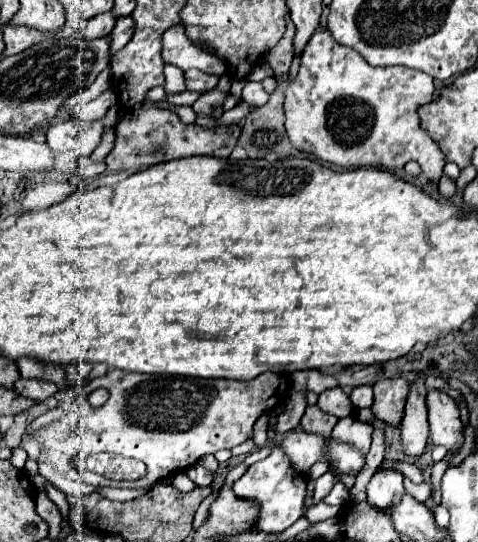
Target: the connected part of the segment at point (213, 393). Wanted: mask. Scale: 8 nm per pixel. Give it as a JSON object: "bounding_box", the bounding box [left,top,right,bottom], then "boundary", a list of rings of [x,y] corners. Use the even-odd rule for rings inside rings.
{"bounding_box":[36,369,290,487],"boundary":[[[112,369],[104,377],[92,379],[88,385],[88,395],[104,387],[110,391],[110,399],[102,407],[82,407],[76,403],[70,413],[66,413],[60,421],[48,425],[40,433],[36,433],[38,441],[50,455],[50,465],[58,469],[60,473],[66,469],[66,465],[76,457],[76,451],[80,453],[118,453],[132,459],[142,459],[146,465],[146,475],[138,481],[108,481],[98,479],[96,487],[150,487],[154,481],[164,479],[174,473],[186,471],[190,465],[194,465],[200,457],[208,453],[216,453],[220,449],[232,449],[248,439],[252,439],[252,429],[258,417],[262,417],[266,411],[274,409],[280,399],[286,397],[290,383],[286,375],[278,373],[262,373],[250,383],[234,383],[230,379],[186,379],[186,377],[174,377],[174,375],[142,375],[132,371],[118,371]],[[222,419],[236,423],[236,425],[222,425]]]}

